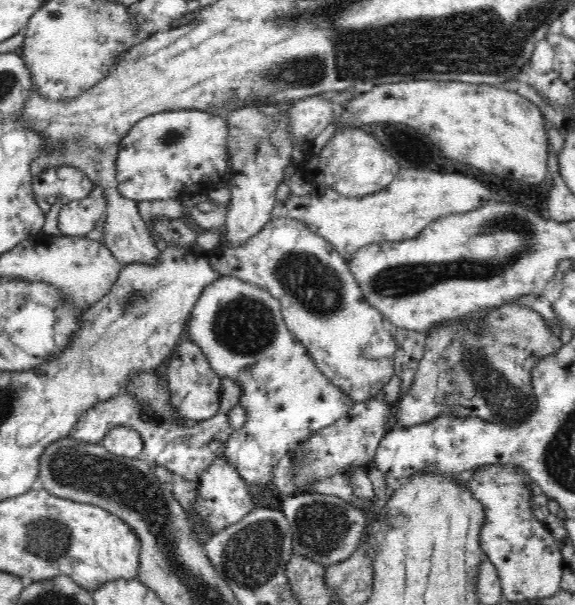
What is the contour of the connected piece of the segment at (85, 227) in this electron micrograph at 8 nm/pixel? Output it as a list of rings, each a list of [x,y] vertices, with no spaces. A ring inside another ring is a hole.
[[[94,186],[84,199],[64,201],[58,215],[58,229],[66,236],[86,236],[106,213],[104,192],[101,186]]]

